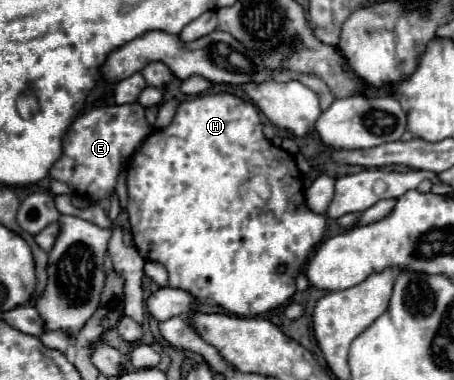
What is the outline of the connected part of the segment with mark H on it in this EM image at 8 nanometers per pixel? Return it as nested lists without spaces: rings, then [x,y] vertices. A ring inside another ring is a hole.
[[[208,93],[202,97],[196,97],[192,101],[182,101],[182,105],[176,111],[176,117],[172,119],[172,123],[164,129],[158,129],[154,133],[150,133],[142,145],[138,147],[138,151],[130,157],[128,161],[128,173],[126,173],[126,185],[128,185],[128,213],[130,213],[130,225],[132,225],[132,235],[134,235],[134,245],[140,251],[140,255],[148,261],[156,261],[162,263],[168,269],[170,287],[176,289],[184,289],[188,291],[192,297],[198,299],[208,299],[214,301],[216,305],[220,305],[222,309],[226,309],[228,313],[234,315],[242,315],[242,317],[256,317],[262,315],[266,311],[272,311],[284,303],[290,301],[290,297],[296,293],[296,275],[302,271],[304,263],[310,259],[312,251],[316,249],[316,245],[322,241],[324,237],[324,229],[326,229],[326,219],[324,215],[314,213],[304,199],[304,183],[302,183],[302,173],[296,167],[296,161],[290,153],[286,153],[280,147],[274,147],[262,133],[262,123],[260,123],[260,115],[258,109],[248,103],[242,101],[240,97],[232,95],[232,93]],[[256,173],[266,173],[272,181],[272,197],[268,203],[268,211],[266,207],[252,207],[250,205],[250,195],[246,197],[238,197],[238,181],[242,181],[248,175],[256,175]],[[278,265],[286,265],[284,273],[278,273]]]

